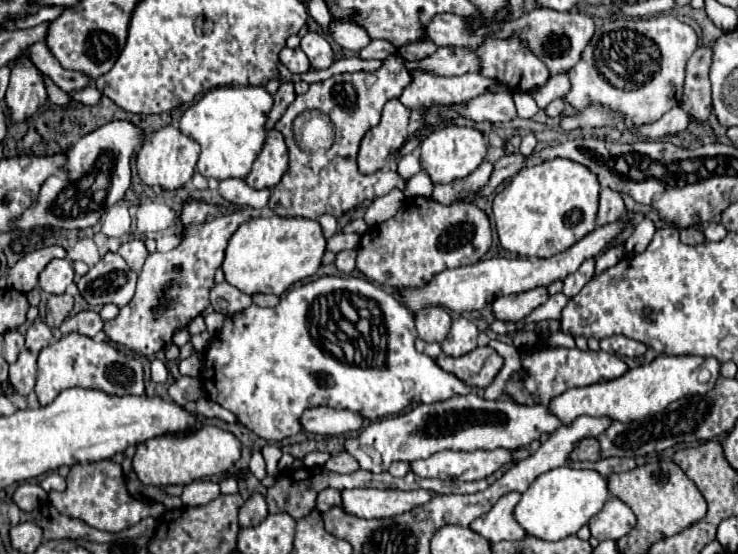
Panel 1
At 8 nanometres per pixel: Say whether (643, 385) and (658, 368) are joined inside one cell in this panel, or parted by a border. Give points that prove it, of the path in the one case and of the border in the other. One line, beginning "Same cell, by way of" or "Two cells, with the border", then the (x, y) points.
Same cell, by way of (654, 379)

